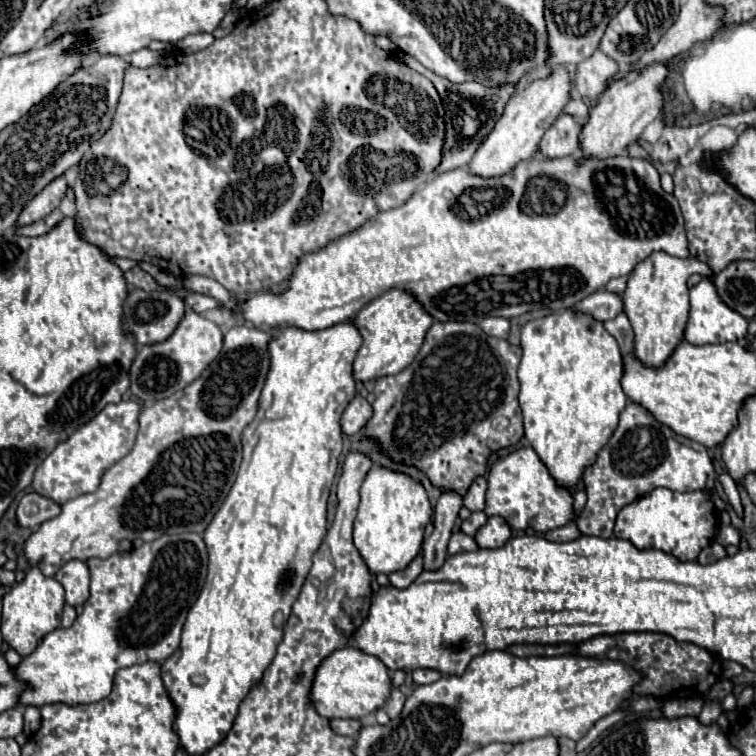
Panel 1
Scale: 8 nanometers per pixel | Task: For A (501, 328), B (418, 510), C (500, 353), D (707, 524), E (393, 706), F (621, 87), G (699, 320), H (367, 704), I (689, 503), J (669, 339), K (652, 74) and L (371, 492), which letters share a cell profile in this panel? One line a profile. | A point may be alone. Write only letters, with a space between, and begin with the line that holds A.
A
B L
C
D I
E
F K
G
H
J

